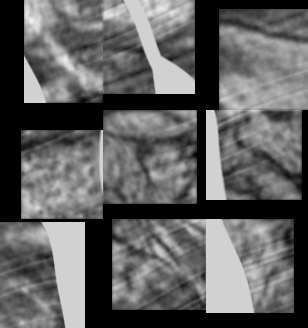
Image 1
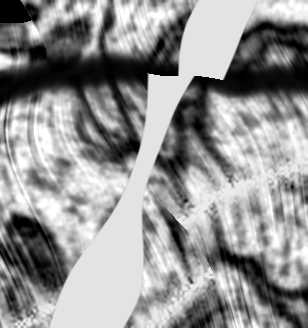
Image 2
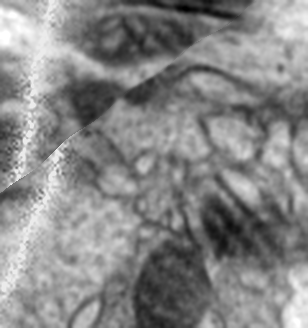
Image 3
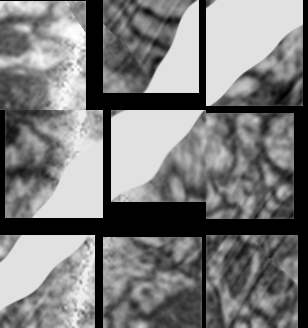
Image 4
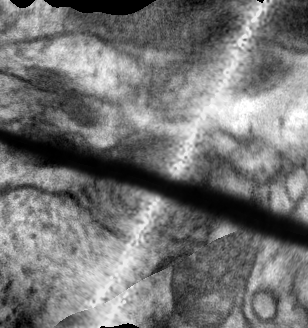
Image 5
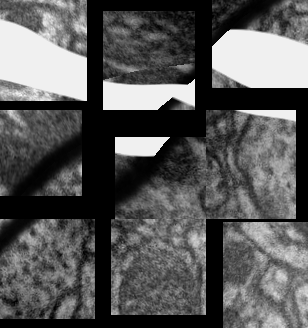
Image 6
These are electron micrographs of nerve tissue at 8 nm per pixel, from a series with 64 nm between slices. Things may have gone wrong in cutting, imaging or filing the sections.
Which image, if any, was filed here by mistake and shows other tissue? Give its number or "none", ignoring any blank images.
2

